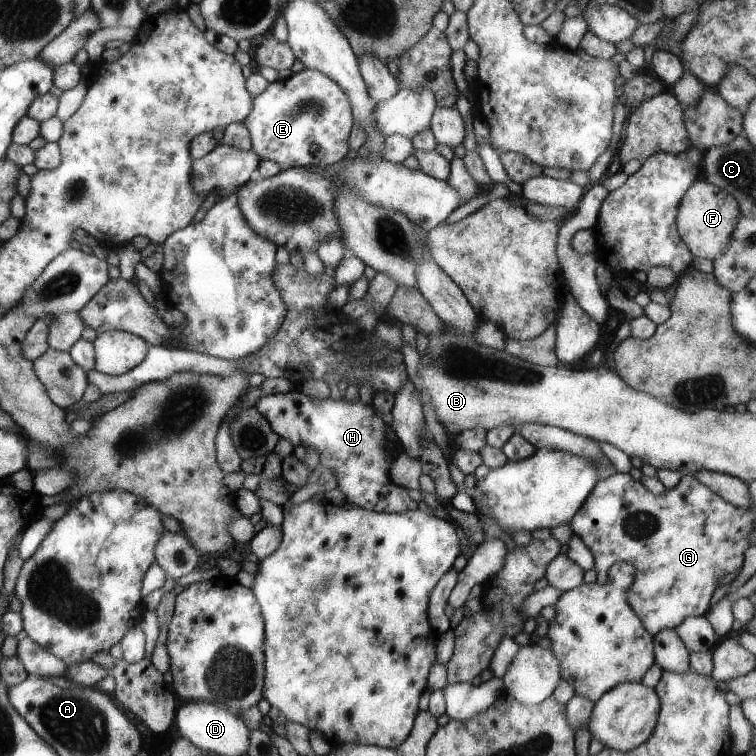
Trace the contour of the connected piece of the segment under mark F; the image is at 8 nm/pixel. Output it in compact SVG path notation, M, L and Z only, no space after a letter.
M695 180L683 194L682 200L679 201L677 229L692 255L712 261L723 254L726 246L729 245L734 226L738 224L739 217L741 217L741 208L734 196L727 194L718 186L713 186L710 182Z

